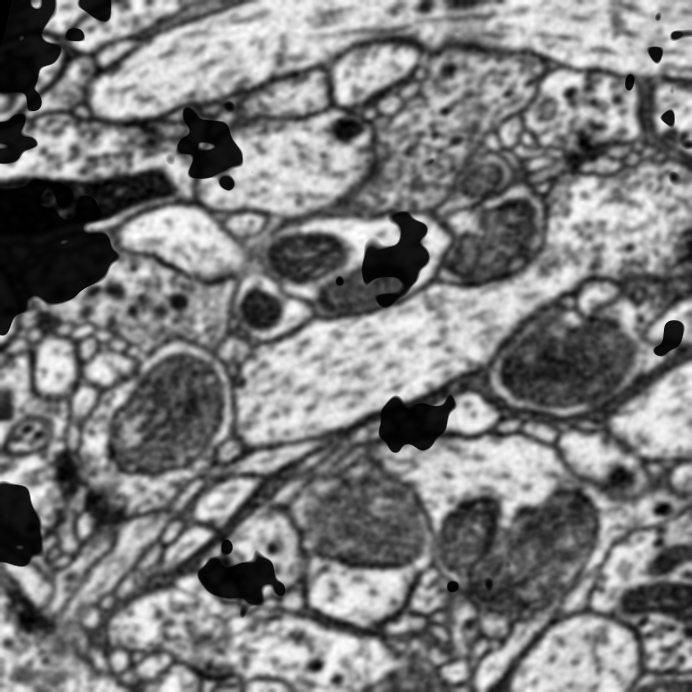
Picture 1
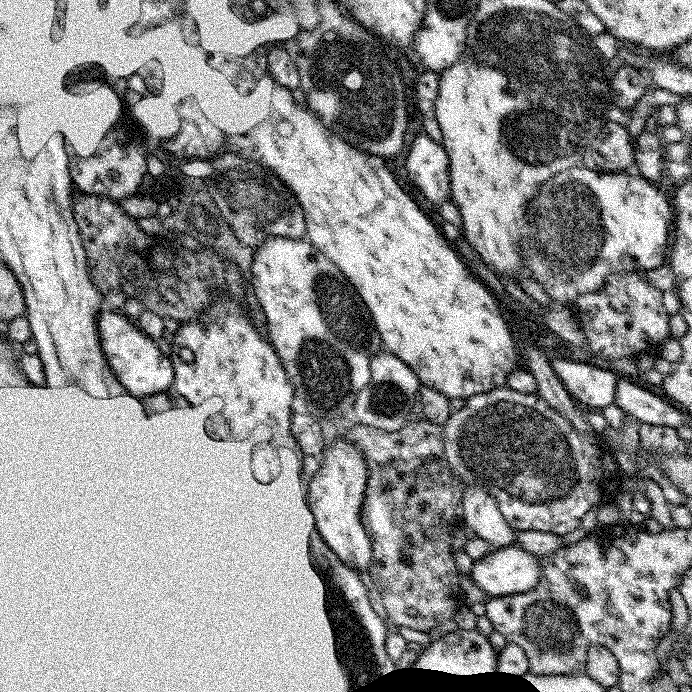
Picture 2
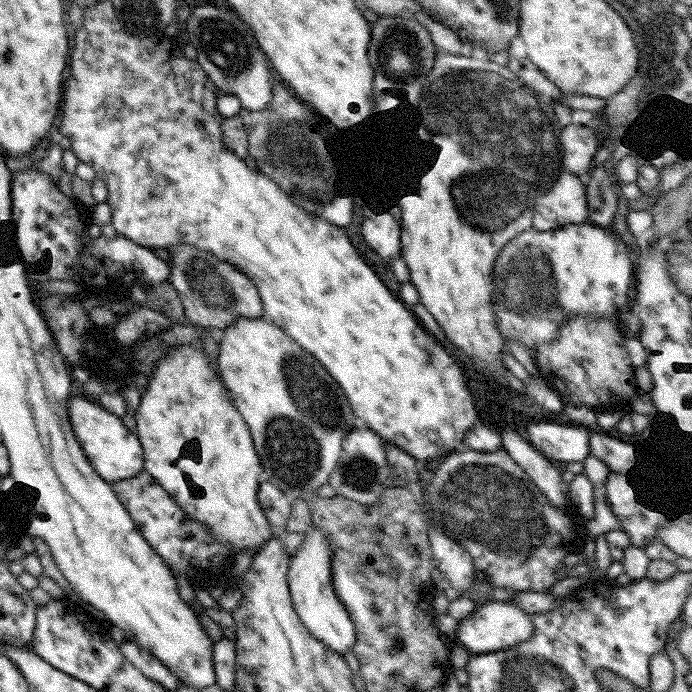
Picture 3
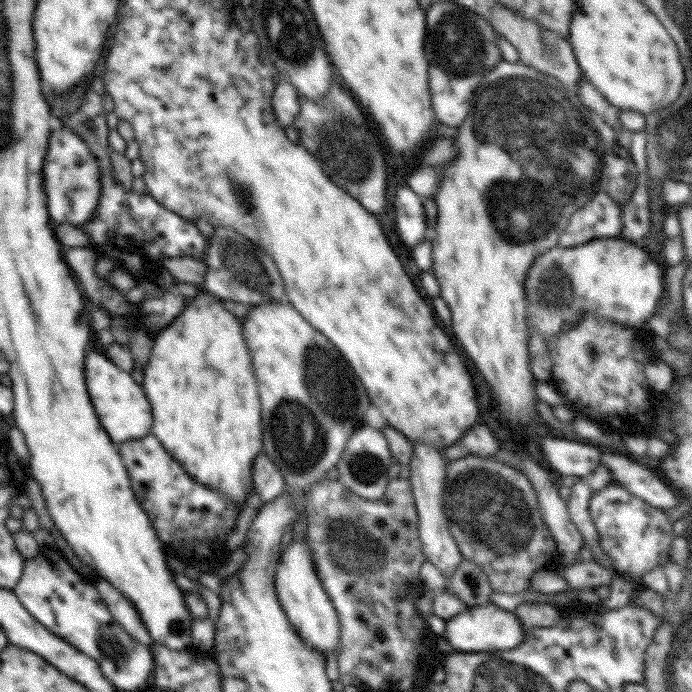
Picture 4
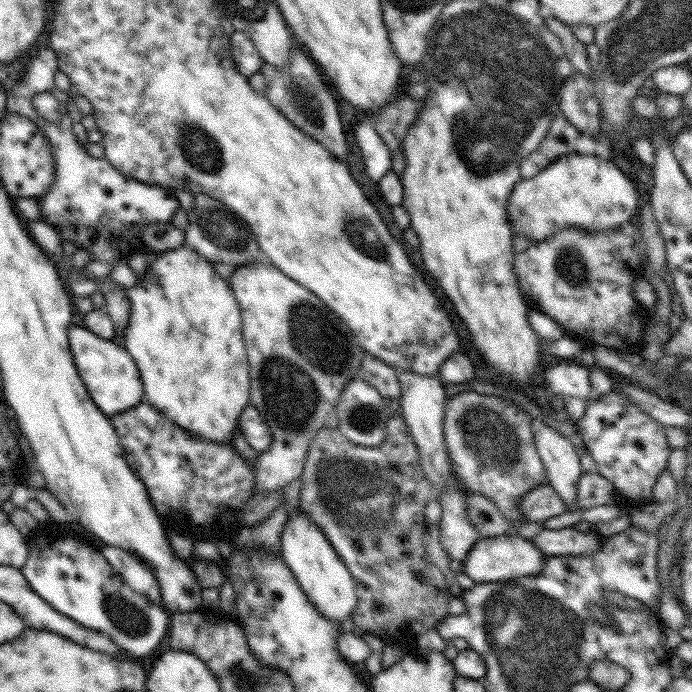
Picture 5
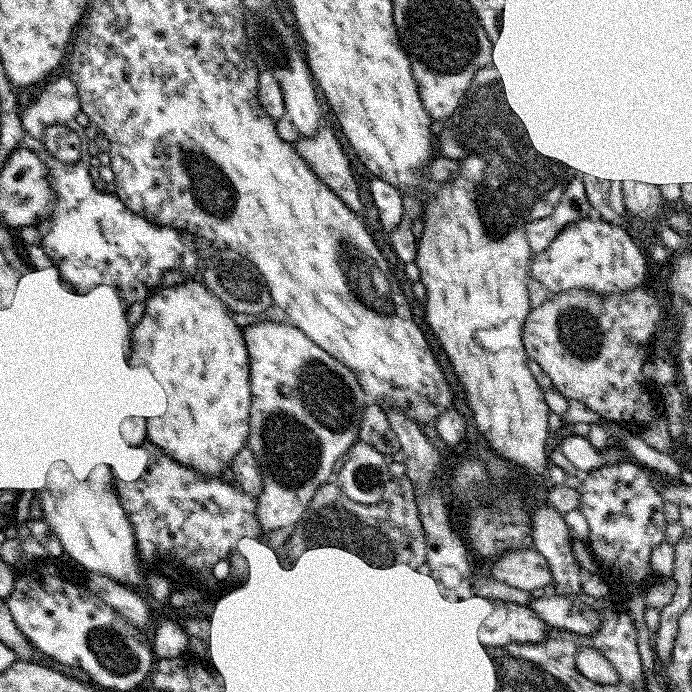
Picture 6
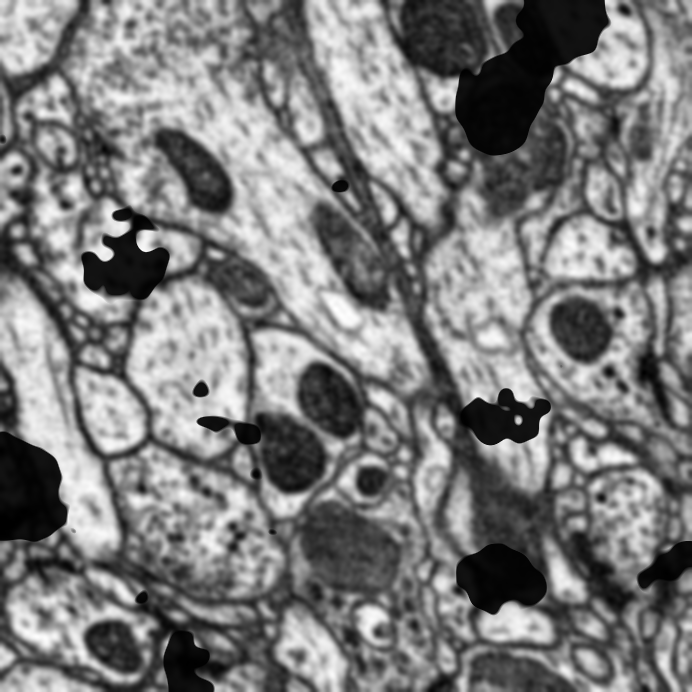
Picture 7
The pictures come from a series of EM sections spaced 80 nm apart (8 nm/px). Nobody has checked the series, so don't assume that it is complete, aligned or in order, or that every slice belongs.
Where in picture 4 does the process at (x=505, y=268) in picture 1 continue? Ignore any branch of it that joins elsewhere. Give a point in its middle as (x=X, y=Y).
(x=238, y=271)

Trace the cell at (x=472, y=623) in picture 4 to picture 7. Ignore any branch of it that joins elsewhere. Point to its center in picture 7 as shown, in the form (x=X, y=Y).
(x=500, y=621)

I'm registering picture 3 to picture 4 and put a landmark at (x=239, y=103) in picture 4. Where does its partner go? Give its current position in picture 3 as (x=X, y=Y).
(x=193, y=132)

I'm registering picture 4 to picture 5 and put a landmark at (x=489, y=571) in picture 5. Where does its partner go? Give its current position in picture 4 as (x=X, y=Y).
(x=478, y=639)

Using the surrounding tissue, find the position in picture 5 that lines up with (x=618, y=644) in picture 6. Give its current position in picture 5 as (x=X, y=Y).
(x=630, y=571)

